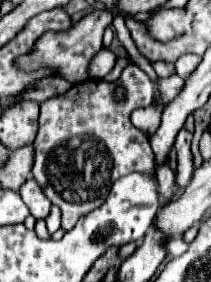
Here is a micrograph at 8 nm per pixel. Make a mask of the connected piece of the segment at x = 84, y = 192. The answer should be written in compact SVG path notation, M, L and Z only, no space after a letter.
M128 65L122 71L122 79L118 79L118 83L122 83L128 91L124 103L116 103L112 99L112 85L108 85L106 81L90 79L86 83L74 85L68 93L48 99L40 105L40 131L34 139L32 177L44 189L52 205L60 207L62 229L66 231L70 231L80 217L88 215L88 211L94 211L96 207L100 207L100 203L104 203L116 179L136 171L152 171L152 147L148 135L130 123L130 113L134 109L144 108L152 103L152 81L136 65Z

